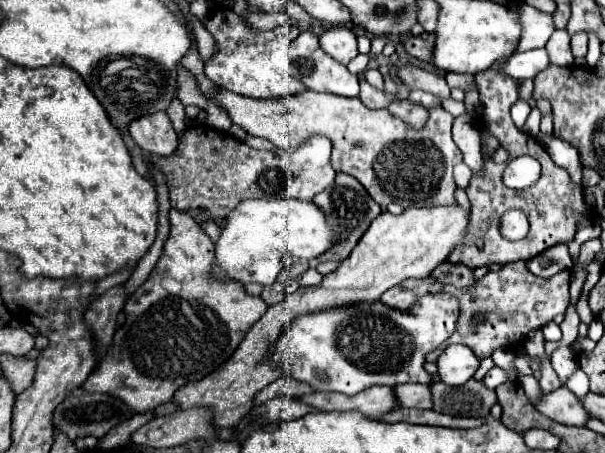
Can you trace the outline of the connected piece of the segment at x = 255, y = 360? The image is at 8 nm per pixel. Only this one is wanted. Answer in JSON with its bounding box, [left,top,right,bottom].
[174,205,470,429]

